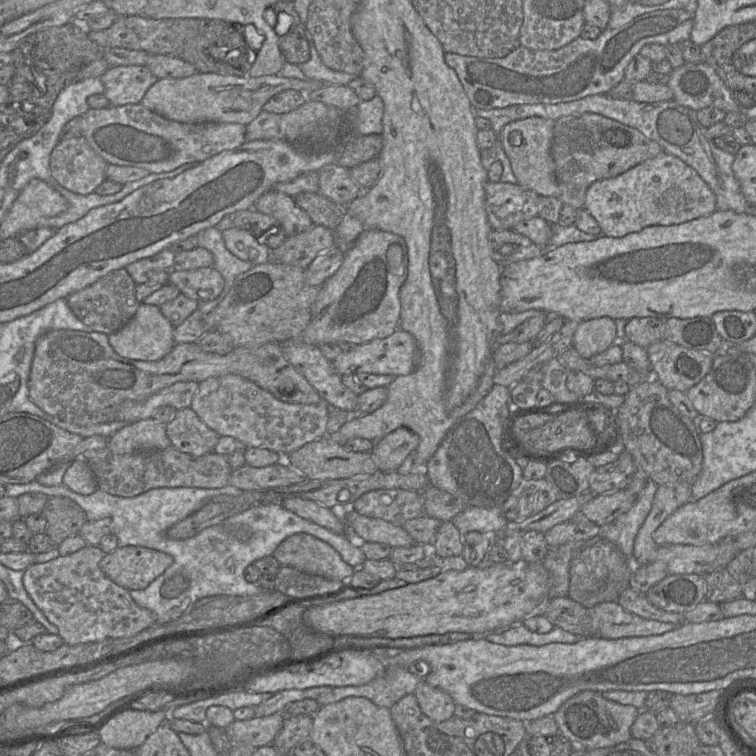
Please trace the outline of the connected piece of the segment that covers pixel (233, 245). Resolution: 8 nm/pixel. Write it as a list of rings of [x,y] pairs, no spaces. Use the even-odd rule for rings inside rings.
[[[231,227],[221,232],[229,252],[240,260],[253,265],[264,264],[271,259],[271,250],[250,231]]]

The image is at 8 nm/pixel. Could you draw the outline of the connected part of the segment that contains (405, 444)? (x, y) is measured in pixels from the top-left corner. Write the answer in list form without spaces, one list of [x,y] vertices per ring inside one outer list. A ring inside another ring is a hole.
[[[399,427],[375,442],[371,455],[378,471],[397,471],[419,445],[419,436],[406,427]]]

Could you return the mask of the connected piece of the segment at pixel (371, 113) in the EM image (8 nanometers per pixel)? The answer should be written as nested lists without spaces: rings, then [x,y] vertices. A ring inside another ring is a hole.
[[[377,94],[370,100],[361,101],[350,113],[350,133],[369,135],[382,133],[384,103]]]

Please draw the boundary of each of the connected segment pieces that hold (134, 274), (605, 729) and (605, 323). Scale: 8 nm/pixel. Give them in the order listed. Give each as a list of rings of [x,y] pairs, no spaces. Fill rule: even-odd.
[[[169,248],[164,249],[152,257],[133,262],[124,269],[136,284],[161,284],[174,271],[175,255]]]
[[[582,691],[561,705],[553,714],[558,731],[574,744],[575,749],[592,750],[626,742],[631,738],[631,726],[640,710],[632,705],[622,705],[608,700],[599,692]]]
[[[605,316],[580,322],[573,335],[571,347],[584,359],[590,359],[615,342],[615,320]]]

